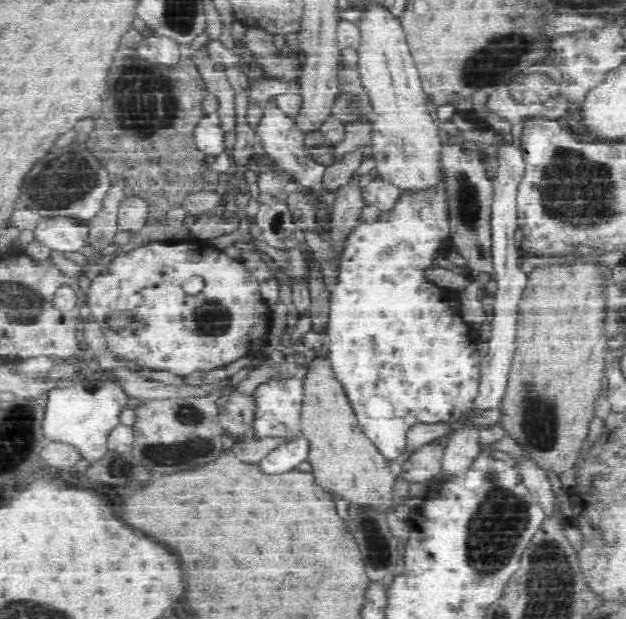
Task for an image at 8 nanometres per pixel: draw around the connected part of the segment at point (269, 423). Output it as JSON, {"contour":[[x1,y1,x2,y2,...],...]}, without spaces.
{"contour":[[295,377,269,380,255,391,258,410,255,418,257,437,285,437,301,434,304,382]]}

